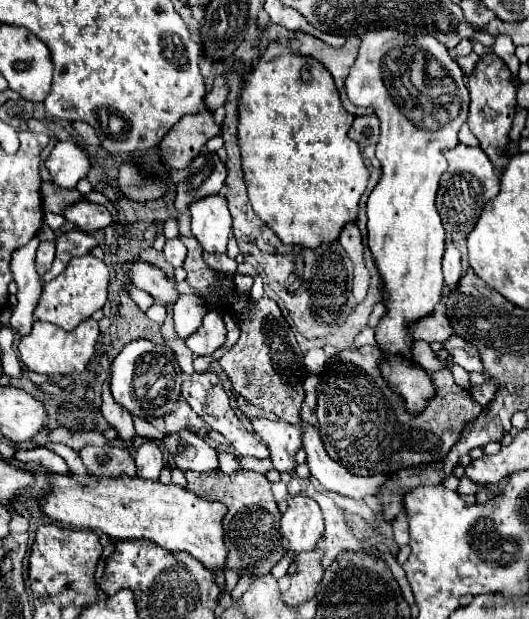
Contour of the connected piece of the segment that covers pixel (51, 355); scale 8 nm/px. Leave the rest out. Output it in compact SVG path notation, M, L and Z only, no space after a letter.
M85 319L77 329L73 331L63 331L51 323L45 323L45 321L37 321L33 325L33 331L31 335L23 337L21 343L19 343L19 353L21 353L21 359L23 363L35 371L35 373L43 373L43 375L63 375L63 377L69 377L69 375L79 375L89 359L93 357L95 353L95 343L99 339L99 325L97 321L93 319Z

